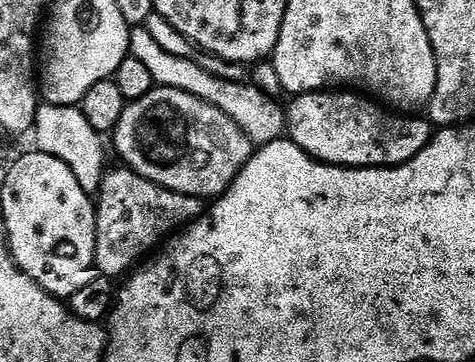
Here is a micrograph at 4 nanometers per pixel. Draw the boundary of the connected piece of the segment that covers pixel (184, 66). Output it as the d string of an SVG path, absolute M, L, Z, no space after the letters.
M134 28L130 31L130 54L148 72L152 72L155 83L159 86L176 88L220 108L222 114L227 114L238 127L255 144L265 144L267 142L279 141L287 133L286 111L280 105L277 106L275 99L264 91L260 91L254 85L242 83L242 80L230 81L226 78L219 78L208 73L199 65L194 58L181 58L166 52L164 48L156 44L145 28Z

